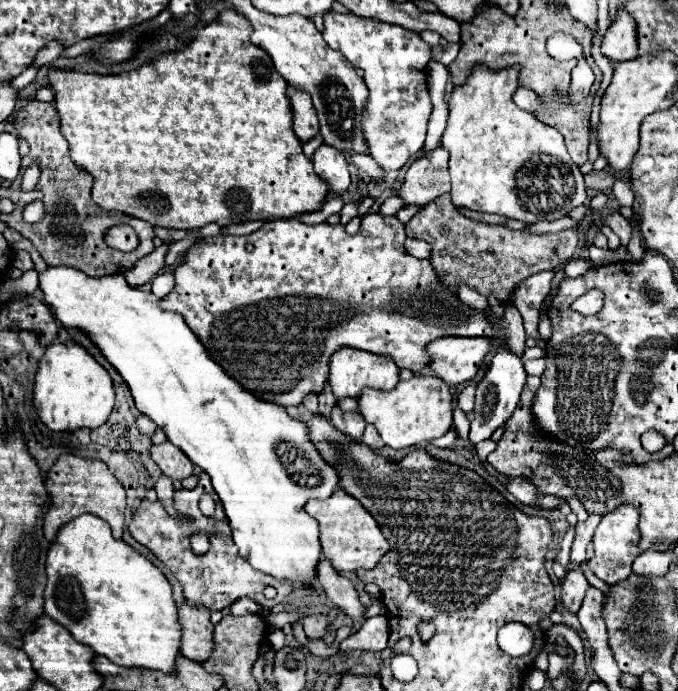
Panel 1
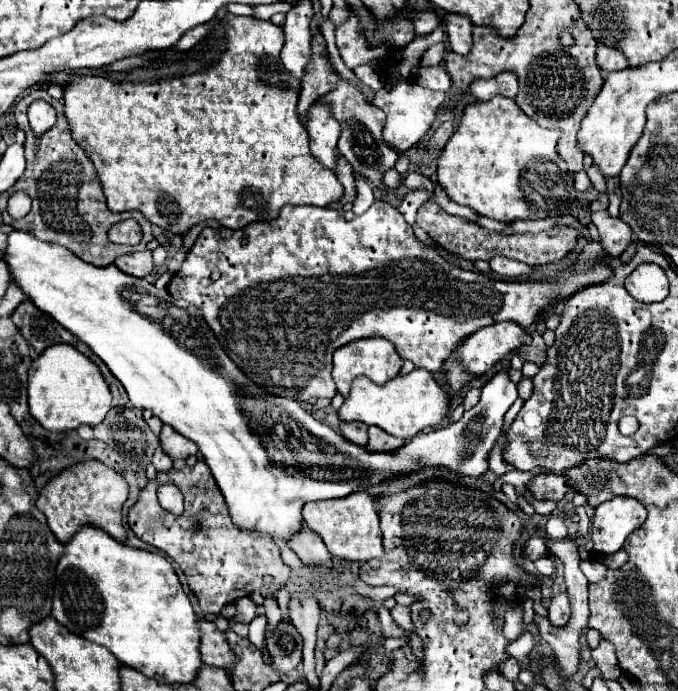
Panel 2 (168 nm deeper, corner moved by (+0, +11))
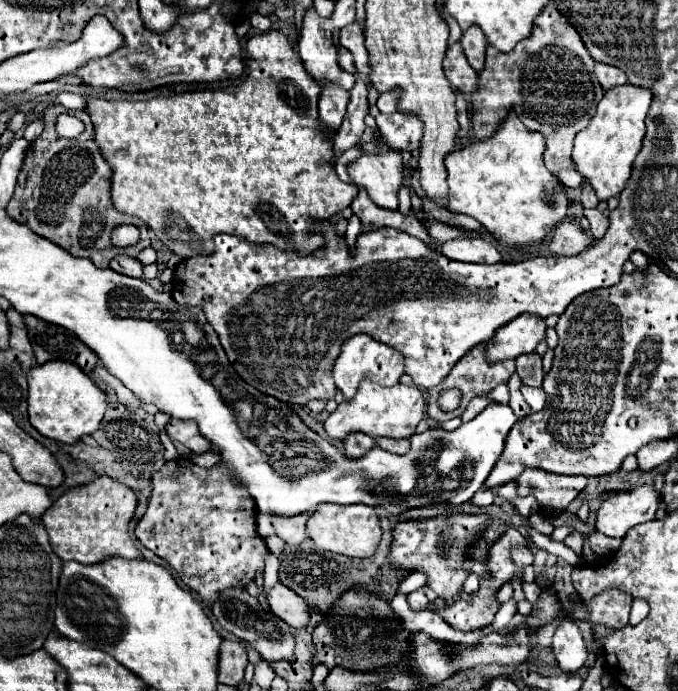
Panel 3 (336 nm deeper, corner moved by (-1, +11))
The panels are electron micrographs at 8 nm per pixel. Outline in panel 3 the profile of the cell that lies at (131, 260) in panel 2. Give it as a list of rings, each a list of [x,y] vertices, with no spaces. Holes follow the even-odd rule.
[[[116,255],[112,261],[110,261],[110,269],[122,273],[122,275],[128,275],[128,277],[142,277],[142,269],[144,265],[134,259],[134,257],[126,257],[126,255]]]

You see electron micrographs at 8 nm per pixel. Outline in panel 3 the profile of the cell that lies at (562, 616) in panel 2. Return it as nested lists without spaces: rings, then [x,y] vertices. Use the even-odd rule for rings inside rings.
[[[564,619],[558,625],[554,639],[552,639],[552,649],[554,649],[558,665],[564,671],[580,669],[586,663],[586,657],[588,657],[588,649],[582,641],[582,633],[576,627],[576,623],[570,621],[570,619]]]

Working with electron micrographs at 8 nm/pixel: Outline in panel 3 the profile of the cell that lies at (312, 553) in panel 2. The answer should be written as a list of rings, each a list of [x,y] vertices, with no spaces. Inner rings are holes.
[[[296,515],[296,517],[272,517],[272,525],[278,537],[282,537],[288,545],[300,545],[302,541],[306,541],[306,521],[308,515]]]

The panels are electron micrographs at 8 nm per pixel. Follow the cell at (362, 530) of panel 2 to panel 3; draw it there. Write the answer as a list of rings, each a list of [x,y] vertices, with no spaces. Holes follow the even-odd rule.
[[[324,503],[308,519],[308,537],[316,543],[318,551],[332,551],[348,557],[372,557],[378,549],[382,529],[378,515],[370,505]]]

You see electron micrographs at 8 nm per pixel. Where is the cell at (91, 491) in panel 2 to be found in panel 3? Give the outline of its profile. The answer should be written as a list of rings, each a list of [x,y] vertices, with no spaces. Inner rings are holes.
[[[100,475],[86,485],[64,491],[42,515],[42,523],[50,537],[50,545],[62,561],[82,561],[86,565],[104,561],[110,555],[138,559],[142,553],[128,535],[128,523],[136,509],[136,495],[130,487]]]

